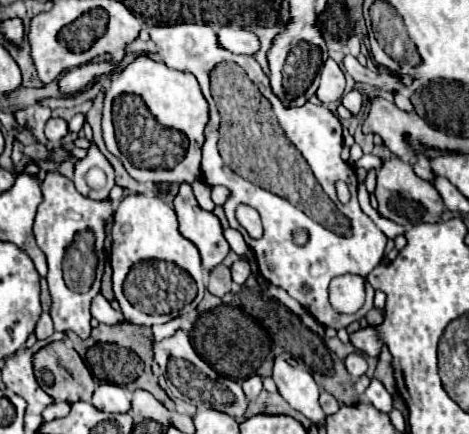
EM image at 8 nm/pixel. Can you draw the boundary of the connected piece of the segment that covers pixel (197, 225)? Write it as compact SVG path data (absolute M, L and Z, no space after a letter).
M188 183L180 185L180 193L174 199L174 209L180 223L180 233L198 247L202 265L210 271L222 263L230 251L230 245L222 233L222 225L214 213L204 211L196 203L196 197Z

